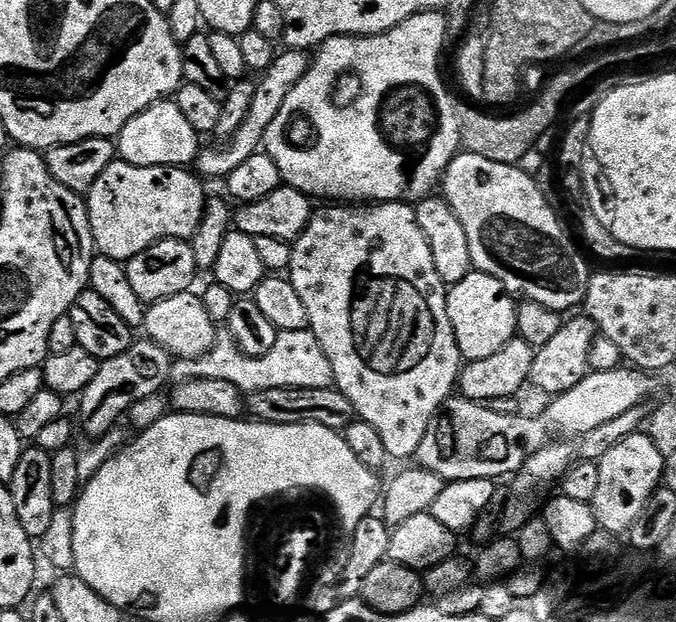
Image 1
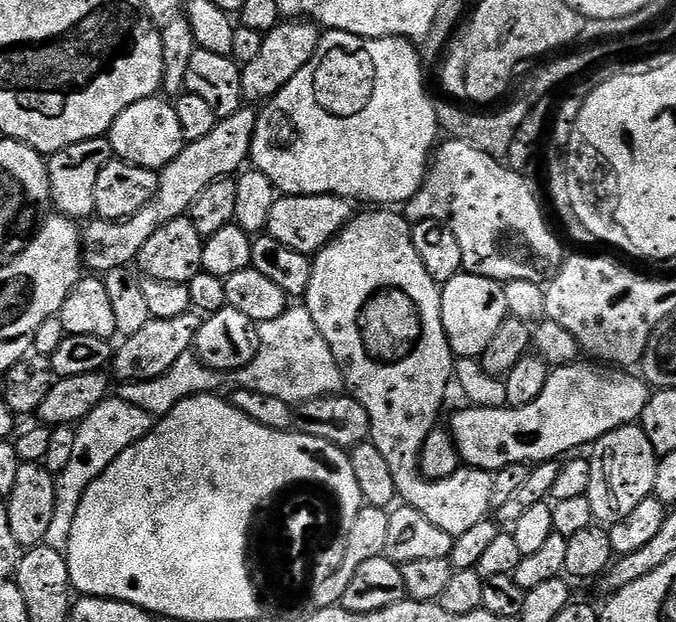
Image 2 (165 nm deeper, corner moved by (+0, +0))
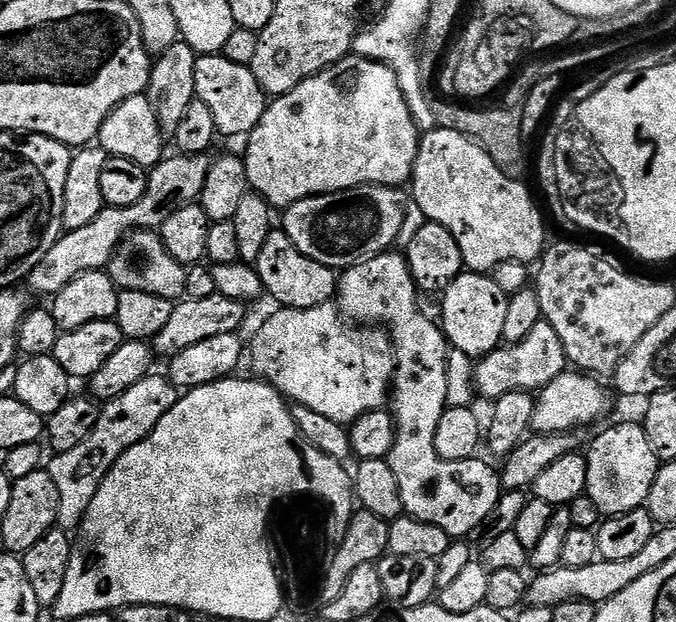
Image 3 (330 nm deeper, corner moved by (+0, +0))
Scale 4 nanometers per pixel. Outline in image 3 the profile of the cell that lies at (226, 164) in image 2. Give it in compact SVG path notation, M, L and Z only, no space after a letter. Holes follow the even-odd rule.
M172 154L161 160L148 172L146 194L142 194L142 198L138 198L134 206L125 208L105 206L98 214L98 218L90 222L90 226L82 226L82 230L73 232L65 231L60 240L54 242L54 246L50 246L50 254L46 254L46 258L42 258L38 266L34 266L26 281L27 287L33 293L36 291L40 296L51 298L67 284L74 282L76 276L107 269L114 250L128 233L135 232L137 228L158 230L174 210L178 210L184 204L199 201L212 162L213 157L208 154L202 156Z

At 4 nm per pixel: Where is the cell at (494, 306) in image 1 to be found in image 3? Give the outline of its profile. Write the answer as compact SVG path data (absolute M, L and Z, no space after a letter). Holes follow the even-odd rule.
M465 271L442 293L444 305L440 308L439 319L442 321L444 335L448 337L449 345L455 351L457 348L462 355L476 356L475 358L486 357L501 347L508 298L508 295L499 288L498 282L492 280L491 275Z

